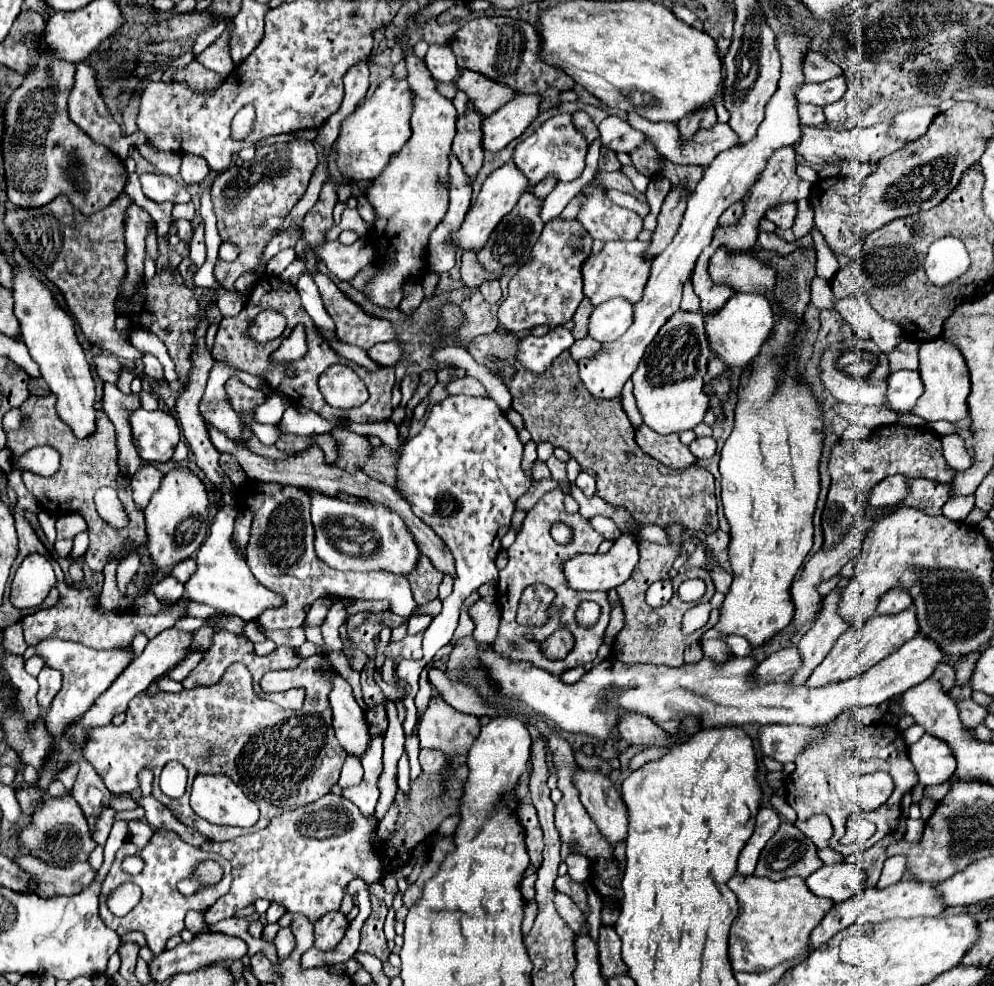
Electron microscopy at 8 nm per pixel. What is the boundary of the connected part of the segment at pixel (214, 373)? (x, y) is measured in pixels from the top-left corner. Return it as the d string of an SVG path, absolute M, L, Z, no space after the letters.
M214 360L214 366L210 370L210 376L208 376L206 392L204 392L202 400L200 400L200 412L212 426L222 430L228 438L242 440L240 438L242 422L236 416L236 412L232 410L232 406L228 404L226 392L224 392L226 380L232 377L238 377L250 388L260 389L260 381L255 376L228 366L226 362Z

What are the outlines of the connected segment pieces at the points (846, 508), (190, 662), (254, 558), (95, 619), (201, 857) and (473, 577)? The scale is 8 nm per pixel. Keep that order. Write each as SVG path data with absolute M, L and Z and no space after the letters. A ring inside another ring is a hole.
M898 424L880 426L872 432L870 438L862 442L852 442L844 438L832 448L830 456L830 476L832 486L828 492L826 508L822 512L822 530L824 530L824 548L834 546L852 530L852 522L856 522L858 514L862 512L862 504L866 502L872 486L882 482L884 478L895 474L902 474L908 478L926 478L934 482L948 484L954 478L954 470L946 464L942 456L942 440L930 428L902 428Z
M194 652L192 656L188 656L182 664L178 664L176 668L172 668L172 672L168 674L168 678L172 678L177 682L182 682L188 674L190 674L190 670L198 664L202 660L202 652Z
M262 484L256 488L258 496L244 496L244 504L252 508L254 522L246 550L246 564L256 580L268 590L284 598L284 606L262 612L258 624L264 630L298 628L306 617L304 604L312 604L316 598L342 598L342 600L388 600L390 610L400 616L410 616L416 608L408 580L400 574L388 574L386 570L372 572L338 572L326 562L316 558L314 550L314 526L310 520L310 498L306 488Z
M58 584L60 590L60 602L54 608L38 610L34 614L24 616L24 638L30 646L36 642L42 642L44 638L60 638L60 640L72 640L80 642L84 646L96 648L96 650L108 650L118 646L128 646L136 632L144 632L148 638L154 638L166 628L172 628L174 622L185 617L186 613L177 604L170 609L161 610L156 616L140 616L140 614L128 614L128 612L112 612L112 614L100 614L96 606L94 592L90 588L74 588L68 584Z
M156 830L152 840L142 848L138 850L138 846L130 840L124 840L124 844L120 846L120 850L116 852L116 858L114 858L114 864L106 876L106 880L102 882L102 892L100 892L100 916L102 920L106 922L108 928L112 928L114 932L118 932L120 936L130 932L130 930L140 930L144 932L146 940L148 940L148 946L154 954L162 954L166 950L166 942L168 938L180 934L184 930L184 916L188 910L198 910L198 912L204 912L206 908L210 908L220 896L224 896L228 890L230 890L230 882L232 882L232 874L230 874L230 862L214 852L206 852L206 850L200 850L196 846L190 846L186 844L176 832L170 832L170 830ZM128 854L142 854L146 866L144 870L138 874L138 876L130 876L126 872L122 872L120 868L120 862L124 856ZM204 860L214 860L220 864L220 868L224 870L222 874L222 880L216 882L216 884L208 884L208 886L202 886L198 888L198 892L194 896L188 896L184 898L176 884L180 880L186 880L190 876L194 876L194 870L198 864L202 864ZM124 882L134 882L142 888L142 900L122 918L116 918L108 908L106 908L106 902L108 902L108 896L114 888L118 888L120 884Z
M488 396L444 398L430 410L424 428L404 444L396 490L410 502L414 514L444 540L456 560L454 590L442 600L442 612L434 616L424 632L423 658L403 660L396 669L397 676L411 685L410 694L404 698L406 716L402 726L407 735L413 733L416 724L414 698L422 670L452 640L464 600L482 584L496 582L498 578L496 556L500 552L500 540L510 528L516 500L532 486L532 478L522 470L522 452L524 444L518 432Z

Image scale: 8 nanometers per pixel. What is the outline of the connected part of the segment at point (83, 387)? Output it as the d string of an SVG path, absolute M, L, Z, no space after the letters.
M28 272L14 274L14 314L20 320L20 336L30 350L32 360L40 366L40 374L48 388L58 396L58 416L74 430L78 438L94 432L94 380L84 348L76 340L74 320L54 302L52 292Z

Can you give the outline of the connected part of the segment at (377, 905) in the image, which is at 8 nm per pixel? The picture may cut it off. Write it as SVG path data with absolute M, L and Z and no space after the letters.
M372 898L372 914L362 926L362 938L360 938L360 948L358 948L358 952L368 952L380 958L382 962L386 962L390 956L383 930L387 912L388 909L382 902Z

